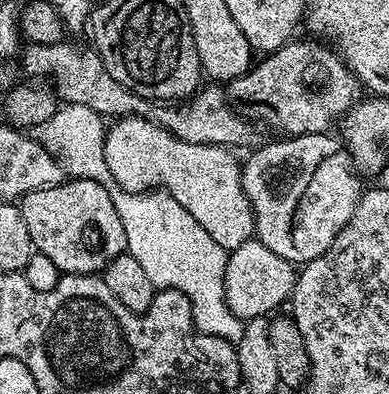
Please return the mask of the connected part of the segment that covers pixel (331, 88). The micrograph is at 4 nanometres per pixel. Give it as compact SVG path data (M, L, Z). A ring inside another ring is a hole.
M290 40L285 43L285 45L280 46L277 50L266 53L264 55L265 58L256 63L252 68L248 70L243 76L239 76L238 78L232 78L227 84L227 94L230 99L234 103L242 102L243 105L246 106L247 109L250 110L248 113L252 115L254 119L262 118L263 121L266 122L267 125L270 126L273 130L278 130L276 133L281 136L292 136L295 134L324 134L326 131L330 129L329 125L340 123L341 119L344 118L347 111L353 107L354 102L358 101L359 93L357 94L357 90L359 91L359 83L357 81L356 74L350 70L349 66L345 61L341 58L340 54L337 53L336 50L333 49L332 46L326 44L321 40L309 40L313 42L297 42L298 40Z

